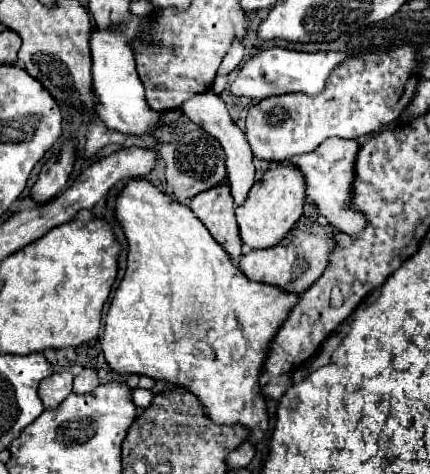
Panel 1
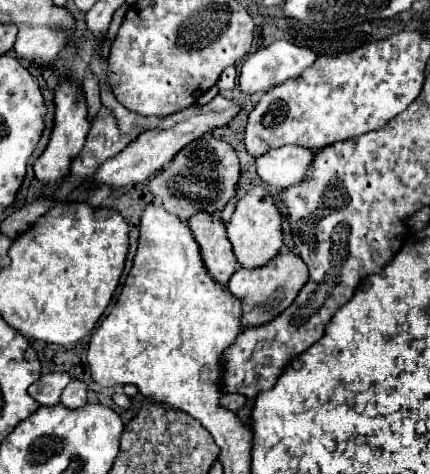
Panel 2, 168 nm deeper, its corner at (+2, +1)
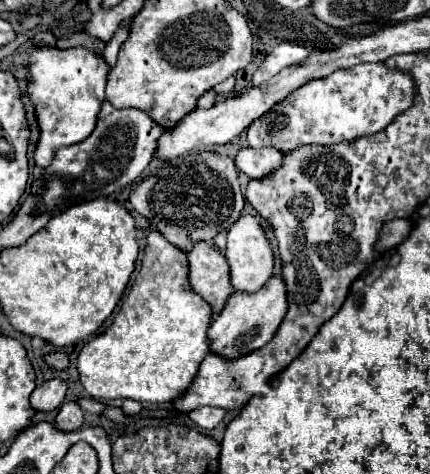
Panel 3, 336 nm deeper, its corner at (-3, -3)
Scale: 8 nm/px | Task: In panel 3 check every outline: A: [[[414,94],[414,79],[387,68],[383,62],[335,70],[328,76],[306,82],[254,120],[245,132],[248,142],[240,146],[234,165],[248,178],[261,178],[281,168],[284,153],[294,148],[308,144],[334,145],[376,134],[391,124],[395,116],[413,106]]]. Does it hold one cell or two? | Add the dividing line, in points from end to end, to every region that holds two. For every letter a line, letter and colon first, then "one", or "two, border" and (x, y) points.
A: two, border (244, 145), (254, 148), (271, 146), (283, 153)

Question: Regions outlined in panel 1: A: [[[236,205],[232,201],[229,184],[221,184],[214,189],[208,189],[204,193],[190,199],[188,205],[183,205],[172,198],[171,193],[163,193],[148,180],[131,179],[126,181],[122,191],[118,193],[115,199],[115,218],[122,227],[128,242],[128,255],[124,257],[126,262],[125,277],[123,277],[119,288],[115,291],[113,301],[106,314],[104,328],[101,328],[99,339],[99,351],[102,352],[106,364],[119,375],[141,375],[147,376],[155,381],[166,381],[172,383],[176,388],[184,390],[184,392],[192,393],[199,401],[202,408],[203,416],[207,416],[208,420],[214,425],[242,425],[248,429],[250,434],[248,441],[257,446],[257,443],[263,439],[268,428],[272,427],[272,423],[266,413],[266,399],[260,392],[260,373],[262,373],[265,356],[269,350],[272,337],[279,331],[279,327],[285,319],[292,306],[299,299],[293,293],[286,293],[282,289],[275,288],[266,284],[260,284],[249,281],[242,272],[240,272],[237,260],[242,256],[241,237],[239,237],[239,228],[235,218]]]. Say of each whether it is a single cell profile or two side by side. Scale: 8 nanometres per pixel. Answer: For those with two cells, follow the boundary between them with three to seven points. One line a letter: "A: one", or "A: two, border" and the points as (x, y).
A: two, border (188, 205), (194, 216), (226, 254), (236, 262)

